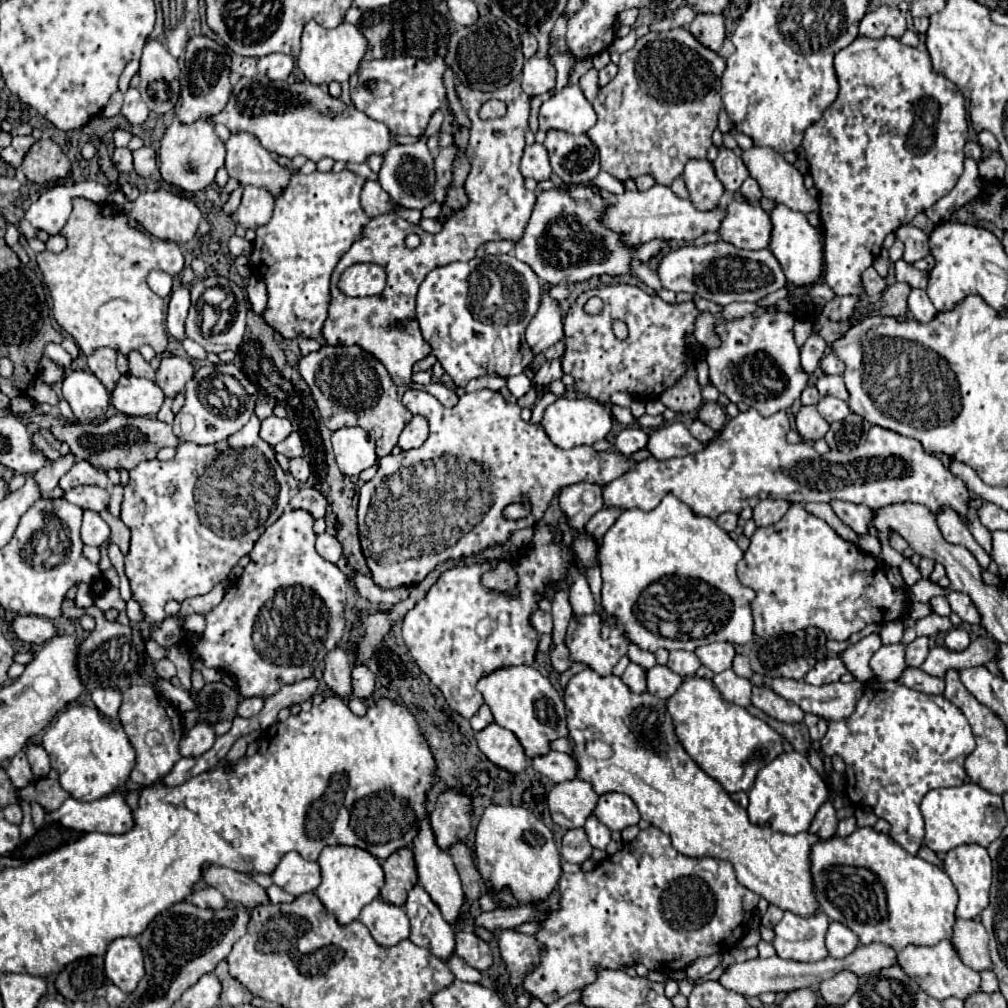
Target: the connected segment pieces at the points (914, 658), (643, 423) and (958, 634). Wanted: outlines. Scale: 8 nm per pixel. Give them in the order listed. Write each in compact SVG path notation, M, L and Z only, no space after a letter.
M917 637L905 647L905 663L907 667L921 667L923 659L927 657L929 651L929 639L927 637Z
M641 415L641 417L637 417L637 425L639 427L643 427L643 429L657 429L657 427L661 427L663 425L663 417L659 415L659 417L651 417L651 415Z
M953 627L945 637L945 645L951 651L963 651L969 645L969 633L963 627Z

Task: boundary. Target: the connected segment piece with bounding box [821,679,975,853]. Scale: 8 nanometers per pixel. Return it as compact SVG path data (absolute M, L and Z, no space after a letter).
M871 679L865 683L865 693L857 703L853 715L841 721L829 721L829 729L821 739L821 749L827 757L841 755L847 771L847 787L845 795L855 807L871 809L877 817L891 823L891 839L895 839L909 853L917 853L923 845L923 815L919 811L919 803L931 789L937 787L953 787L963 785L965 781L965 759L975 749L975 739L969 721L963 711L947 701L943 695L927 695L915 689L909 689L897 681L879 683Z

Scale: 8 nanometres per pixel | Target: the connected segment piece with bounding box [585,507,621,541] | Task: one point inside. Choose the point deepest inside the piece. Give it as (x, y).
(601, 521)

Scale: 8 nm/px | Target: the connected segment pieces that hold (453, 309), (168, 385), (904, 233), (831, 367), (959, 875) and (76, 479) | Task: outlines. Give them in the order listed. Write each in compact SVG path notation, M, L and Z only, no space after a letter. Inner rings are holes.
M485 255L485 257L475 257L471 261L465 261L465 263L449 263L449 265L441 265L441 267L435 267L427 277L425 281L421 283L419 287L419 293L417 293L417 321L421 325L421 333L423 333L423 339L431 345L431 353L437 357L437 361L441 363L441 367L445 369L445 373L453 379L453 383L457 387L465 387L471 379L475 377L483 377L483 375L497 375L497 377L503 377L507 379L509 375L519 375L523 373L523 369L533 361L533 353L529 351L527 343L525 343L525 329L529 325L529 321L533 319L533 315L537 313L541 305L541 281L539 277L531 271L531 267L527 267L527 263L515 259L513 255Z
M165 357L161 359L159 369L155 371L155 383L163 389L165 397L175 397L185 391L185 385L191 381L193 365L183 357Z
M901 225L895 231L895 235L897 235L897 239L901 239L905 243L903 259L907 263L915 263L915 261L929 255L929 243L927 243L929 235L925 231L921 231L921 229L913 227L913 225Z
M827 353L823 359L821 359L821 369L827 373L827 375L841 375L845 371L845 363L835 355L835 353Z
M959 845L951 849L943 859L943 869L951 877L957 893L959 903L955 917L959 919L973 919L977 917L989 903L989 887L991 887L991 857L987 855L985 847L979 845Z
M77 461L63 477L61 477L61 489L69 491L73 487L79 487L79 485L97 485L97 487L107 487L109 479L107 479L107 473L103 471L97 471L95 467L91 467L91 463L87 461Z

